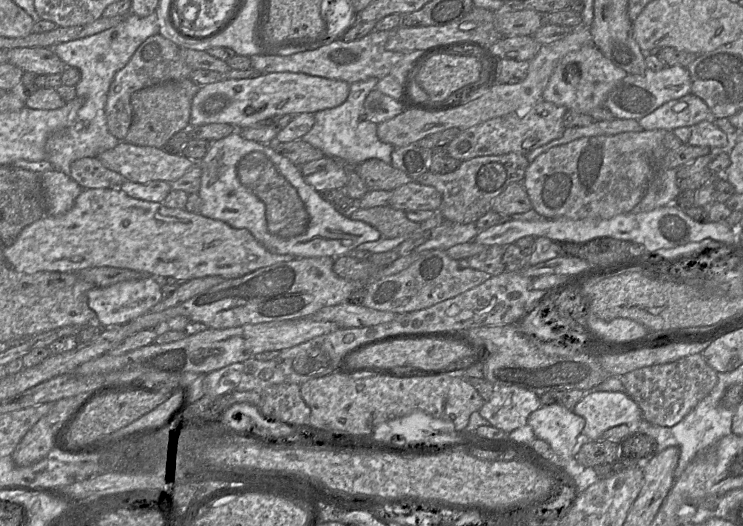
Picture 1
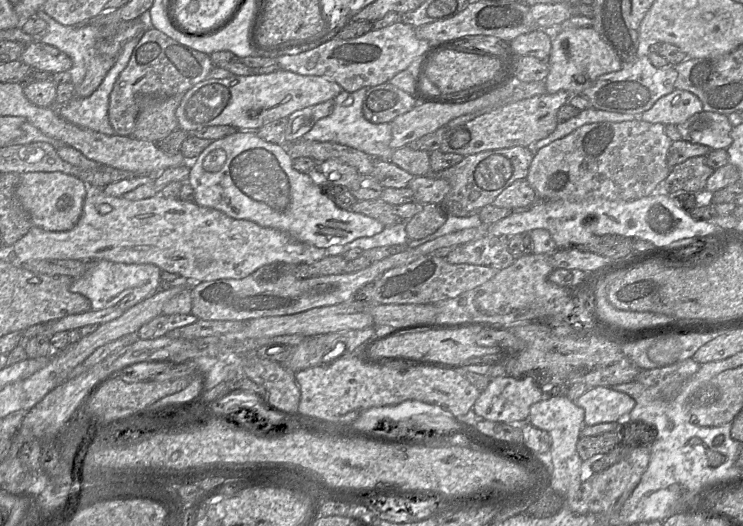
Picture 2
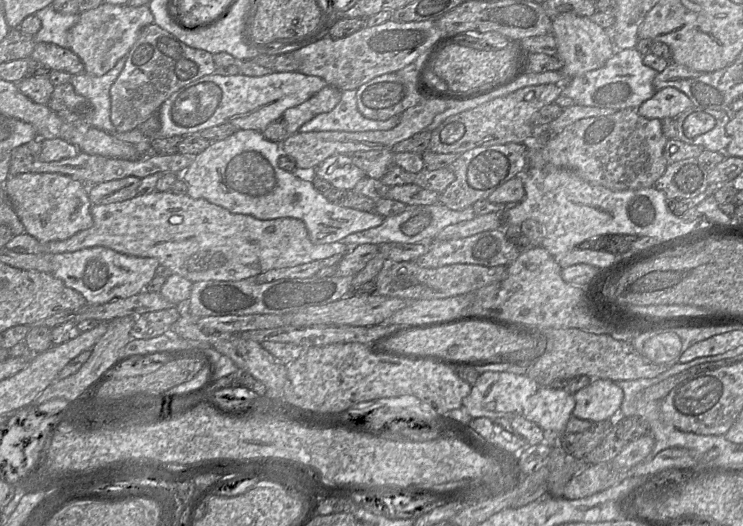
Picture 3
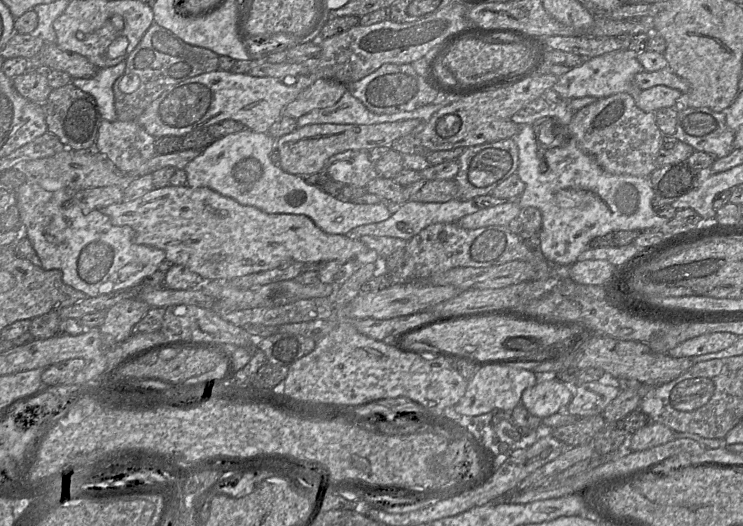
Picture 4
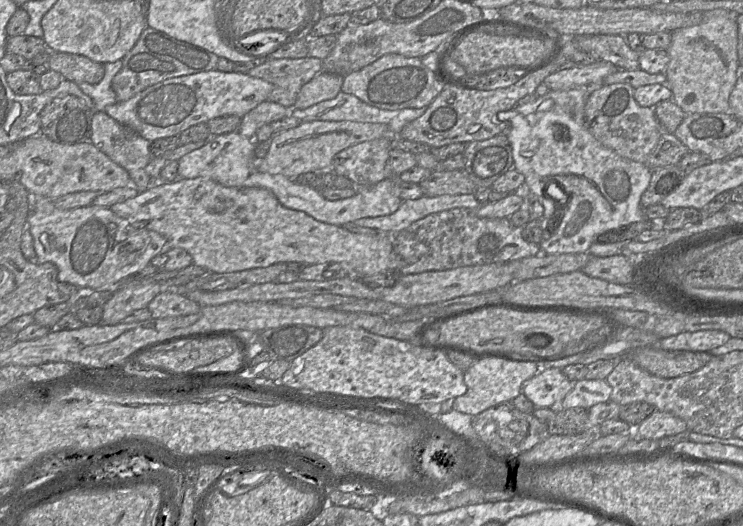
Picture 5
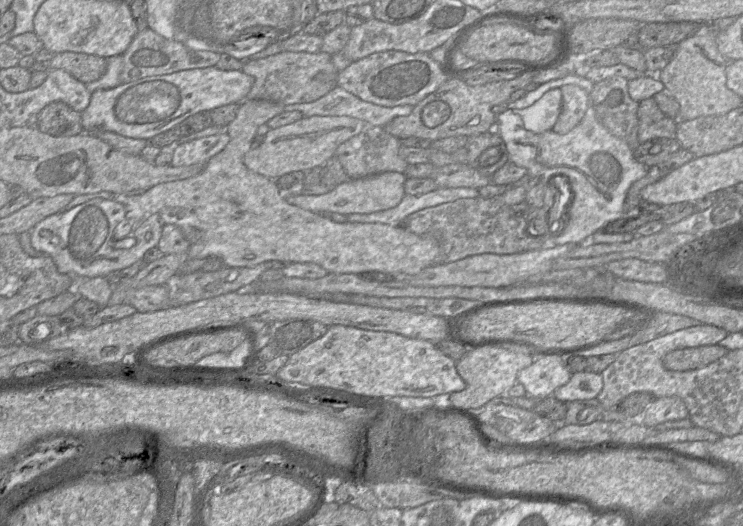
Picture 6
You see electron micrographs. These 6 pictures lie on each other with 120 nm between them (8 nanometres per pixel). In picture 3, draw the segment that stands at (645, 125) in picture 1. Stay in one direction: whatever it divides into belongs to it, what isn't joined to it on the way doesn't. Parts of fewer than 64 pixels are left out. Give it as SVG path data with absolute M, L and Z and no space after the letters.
M674 87L656 90L654 95L638 107L638 113L648 119L674 118L693 107L691 99Z

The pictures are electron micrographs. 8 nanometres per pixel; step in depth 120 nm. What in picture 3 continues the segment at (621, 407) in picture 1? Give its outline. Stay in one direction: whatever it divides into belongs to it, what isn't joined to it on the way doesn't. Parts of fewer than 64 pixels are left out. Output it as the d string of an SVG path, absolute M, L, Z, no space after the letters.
M592 379L590 384L577 391L574 397L575 407L572 414L577 418L589 420L593 423L615 420L619 415L624 398L621 386L607 379Z

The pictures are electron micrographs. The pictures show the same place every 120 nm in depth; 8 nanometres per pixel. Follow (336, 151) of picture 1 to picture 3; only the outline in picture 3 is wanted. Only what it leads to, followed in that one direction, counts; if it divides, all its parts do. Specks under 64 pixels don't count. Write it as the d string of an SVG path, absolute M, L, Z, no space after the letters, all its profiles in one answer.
M344 90L341 92L341 99L333 110L315 116L312 120L303 124L299 132L390 130L401 120L401 115L395 115L383 121L368 119L358 110L356 90Z

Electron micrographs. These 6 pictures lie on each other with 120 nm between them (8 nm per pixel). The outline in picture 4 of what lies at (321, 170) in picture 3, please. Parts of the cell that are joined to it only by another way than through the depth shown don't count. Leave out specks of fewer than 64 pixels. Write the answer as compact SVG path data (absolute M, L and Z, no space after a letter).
M346 150L335 154L328 159L324 168L333 180L363 189L378 177L368 152L363 150Z

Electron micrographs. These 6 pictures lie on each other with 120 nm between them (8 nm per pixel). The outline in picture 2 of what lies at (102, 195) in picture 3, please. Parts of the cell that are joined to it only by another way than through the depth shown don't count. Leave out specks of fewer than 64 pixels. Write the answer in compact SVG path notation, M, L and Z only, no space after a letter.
M132 175L110 183L101 190L106 195L126 200L141 200L156 194L153 175Z

